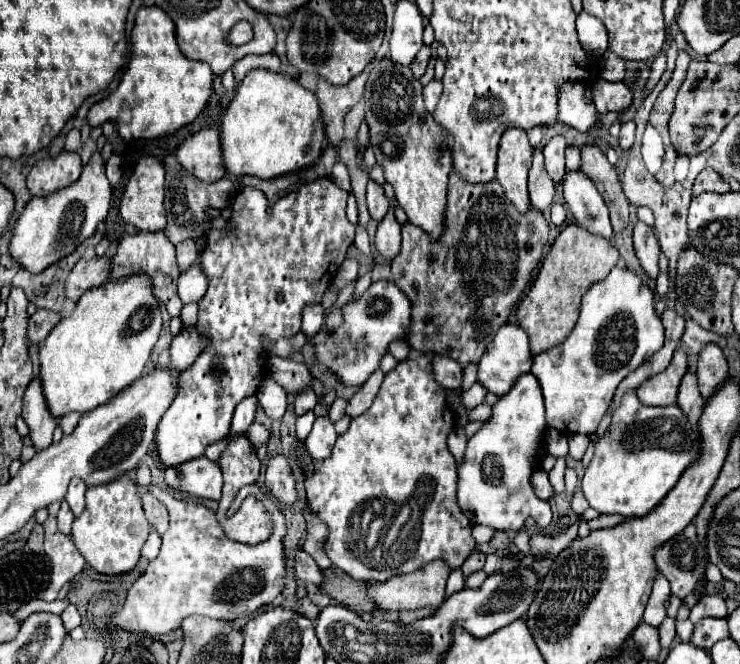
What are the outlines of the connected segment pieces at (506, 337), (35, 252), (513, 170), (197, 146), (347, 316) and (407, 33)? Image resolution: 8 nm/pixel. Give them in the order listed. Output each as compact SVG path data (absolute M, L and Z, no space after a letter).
M504 323L492 343L488 343L488 349L484 351L480 363L478 363L478 383L484 385L494 395L504 395L512 387L512 383L522 375L528 373L532 365L532 355L528 349L528 335L512 323Z
M96 151L90 157L88 165L84 165L82 175L76 183L58 189L46 197L30 199L30 203L20 213L16 227L12 231L14 233L10 241L12 257L22 267L28 267L28 271L40 273L48 265L70 255L84 239L88 239L96 231L98 223L106 219L110 209L110 197L112 197L112 187L106 179L104 159L100 151Z
M508 127L500 139L496 179L504 187L506 197L522 213L530 209L526 177L530 169L534 147L528 141L528 133L520 127Z
M216 127L200 129L192 137L184 139L176 149L176 159L200 181L216 181L226 175Z
M376 281L356 301L344 307L344 323L338 331L322 329L312 341L316 343L316 355L322 371L330 371L344 385L362 385L370 373L378 369L382 355L390 341L406 341L412 327L412 305L408 297L392 281Z
M398 1L394 11L394 27L390 35L390 59L402 65L410 65L410 61L424 45L422 31L424 19L416 3Z

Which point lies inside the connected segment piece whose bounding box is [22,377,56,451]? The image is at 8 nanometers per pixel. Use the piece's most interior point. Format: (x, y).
(35, 413)

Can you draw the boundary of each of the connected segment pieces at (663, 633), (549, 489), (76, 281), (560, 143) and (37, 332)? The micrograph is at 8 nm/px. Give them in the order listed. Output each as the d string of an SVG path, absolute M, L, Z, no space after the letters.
M666 617L658 629L660 629L660 645L662 645L662 647L670 647L670 643L672 643L672 641L674 641L674 637L676 637L674 619Z
M534 471L532 475L532 487L536 491L536 495L544 501L548 501L554 495L554 487L548 481L548 473L546 471Z
M94 257L90 261L80 259L68 273L68 281L64 285L66 297L78 301L84 291L102 285L108 279L108 269L110 269L108 257Z
M554 135L544 147L544 165L552 181L560 181L564 175L564 149L566 141L562 135Z
M38 309L32 317L30 317L30 325L28 325L28 339L34 343L42 343L50 329L56 327L56 323L60 321L60 313L52 313L50 309Z

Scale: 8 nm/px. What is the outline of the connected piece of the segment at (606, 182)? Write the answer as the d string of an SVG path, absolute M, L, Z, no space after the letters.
M588 143L588 145L582 147L582 167L580 167L580 171L584 171L584 173L594 181L596 189L600 191L600 195L602 195L602 199L604 199L608 211L610 211L610 221L612 221L612 229L614 229L612 239L614 239L616 235L620 235L620 233L626 229L626 225L628 225L628 221L630 221L628 199L626 199L626 195L624 195L624 191L622 191L622 183L620 183L618 171L616 171L614 165L608 163L606 155L604 155L594 143Z

